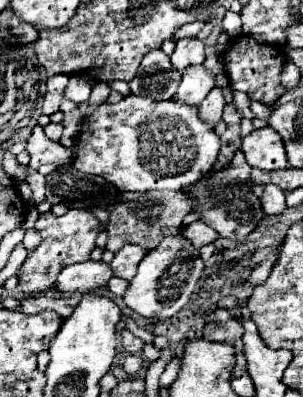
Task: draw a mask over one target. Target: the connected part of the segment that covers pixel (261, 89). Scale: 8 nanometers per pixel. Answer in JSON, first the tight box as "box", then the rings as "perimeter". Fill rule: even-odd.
{"box":[224,36,286,106],"perimeter":[[[244,36],[228,50],[224,64],[226,64],[226,70],[228,70],[232,90],[242,90],[252,100],[258,100],[266,106],[272,106],[286,92],[280,84],[280,72],[282,72],[284,58],[282,58],[282,52],[272,48],[272,46],[260,44],[254,38]]]}

